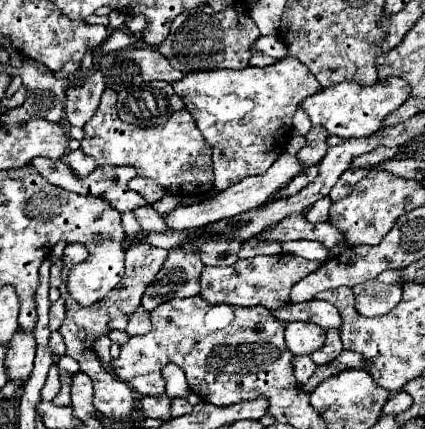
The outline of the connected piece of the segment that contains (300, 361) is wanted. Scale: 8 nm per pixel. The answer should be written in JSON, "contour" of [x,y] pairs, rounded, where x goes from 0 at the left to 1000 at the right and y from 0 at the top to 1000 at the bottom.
{"contour":[[[696,828],[687,841],[687,860],[692,860],[692,879],[701,893],[715,893],[729,883],[729,874],[744,860],[744,846],[729,837],[729,828]]]}

